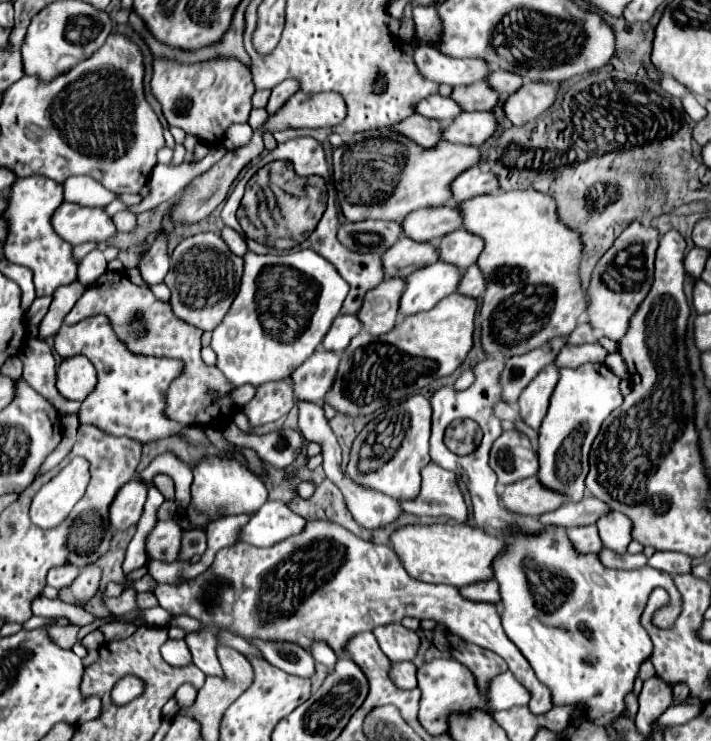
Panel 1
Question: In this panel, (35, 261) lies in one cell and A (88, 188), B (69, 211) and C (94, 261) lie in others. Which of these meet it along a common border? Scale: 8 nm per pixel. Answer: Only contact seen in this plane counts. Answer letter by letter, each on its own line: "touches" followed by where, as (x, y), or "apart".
A: touches (62, 192)
B: touches (55, 230)
C: touches (77, 270)

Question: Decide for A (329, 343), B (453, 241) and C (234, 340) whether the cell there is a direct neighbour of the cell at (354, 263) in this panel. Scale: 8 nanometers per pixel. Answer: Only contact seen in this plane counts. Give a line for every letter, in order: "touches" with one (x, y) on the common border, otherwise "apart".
A: touches (348, 313)
B: apart
C: touches (334, 267)

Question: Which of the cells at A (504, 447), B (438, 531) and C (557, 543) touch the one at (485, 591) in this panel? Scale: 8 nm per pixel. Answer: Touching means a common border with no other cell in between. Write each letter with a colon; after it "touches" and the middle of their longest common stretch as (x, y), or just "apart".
A: apart
B: touches (476, 582)
C: touches (498, 588)

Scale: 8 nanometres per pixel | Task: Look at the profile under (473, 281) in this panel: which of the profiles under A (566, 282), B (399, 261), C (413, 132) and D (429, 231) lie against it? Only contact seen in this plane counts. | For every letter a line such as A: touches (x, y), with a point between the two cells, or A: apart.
A: touches (483, 278)
B: apart
C: apart
D: apart

